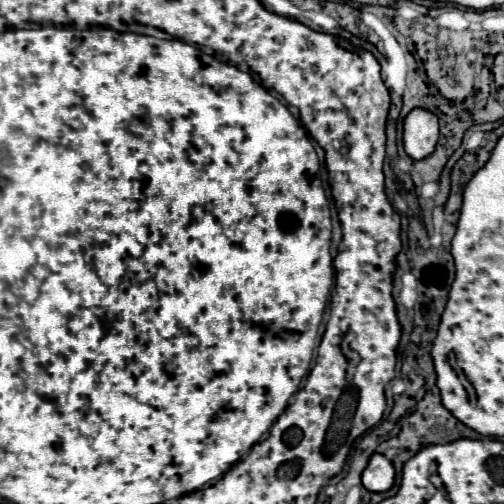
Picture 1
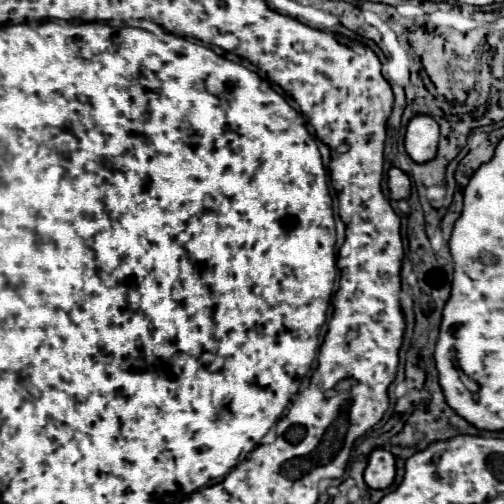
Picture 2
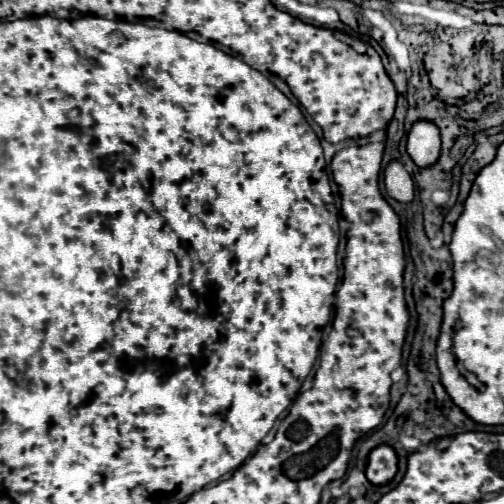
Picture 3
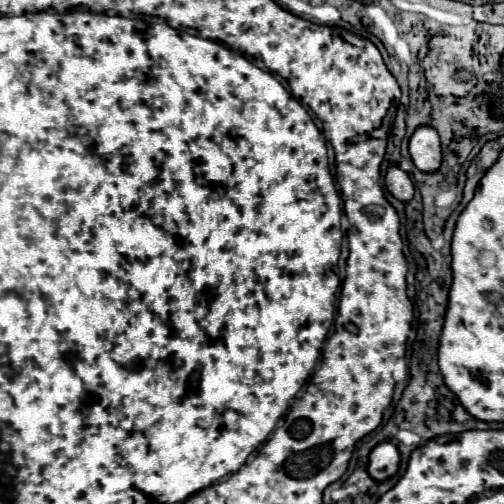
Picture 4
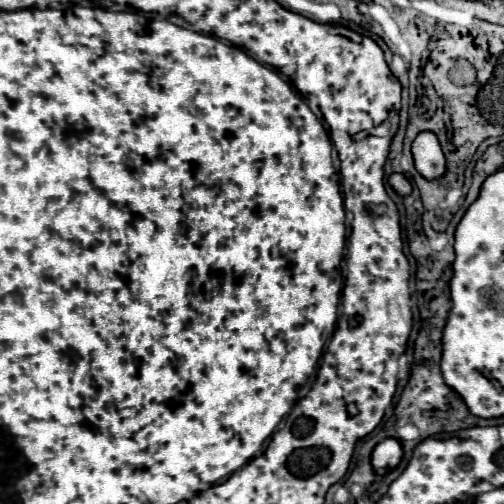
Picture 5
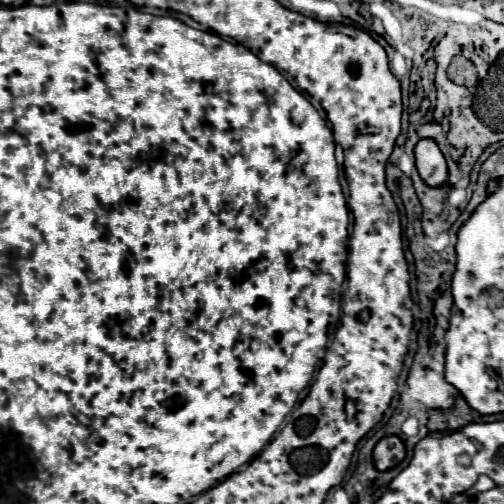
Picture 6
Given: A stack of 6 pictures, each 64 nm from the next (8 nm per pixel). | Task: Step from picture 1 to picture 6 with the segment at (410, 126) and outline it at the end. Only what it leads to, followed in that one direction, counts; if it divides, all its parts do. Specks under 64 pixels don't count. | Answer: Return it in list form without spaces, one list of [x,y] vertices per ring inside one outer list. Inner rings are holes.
[[[430,138],[420,140],[414,152],[416,152],[416,168],[420,172],[420,178],[432,188],[442,186],[448,178],[448,166],[436,142]]]

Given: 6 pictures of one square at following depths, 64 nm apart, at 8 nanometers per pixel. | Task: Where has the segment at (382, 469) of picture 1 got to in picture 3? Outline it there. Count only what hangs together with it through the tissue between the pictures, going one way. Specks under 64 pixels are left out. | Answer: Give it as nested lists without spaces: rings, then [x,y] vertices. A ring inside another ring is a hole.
[[[382,444],[370,452],[370,460],[366,466],[366,476],[372,484],[382,486],[394,478],[398,470],[398,456],[392,446]]]

